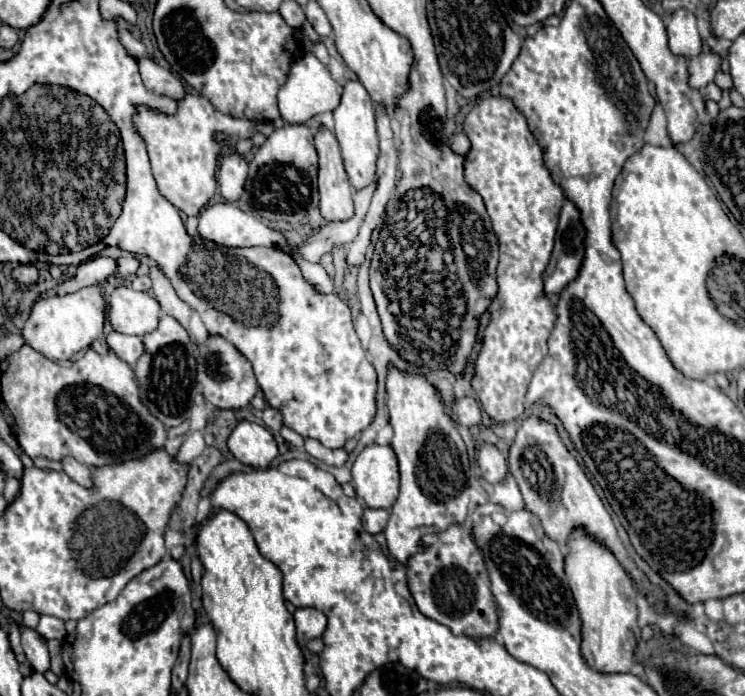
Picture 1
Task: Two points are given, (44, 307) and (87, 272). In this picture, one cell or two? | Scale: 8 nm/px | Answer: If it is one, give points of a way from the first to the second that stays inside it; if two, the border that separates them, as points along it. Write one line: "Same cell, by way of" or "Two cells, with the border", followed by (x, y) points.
Two cells, with the border (44, 295), (65, 295), (75, 293), (76, 291), (83, 289), (84, 287), (89, 287), (92, 285), (102, 286)

